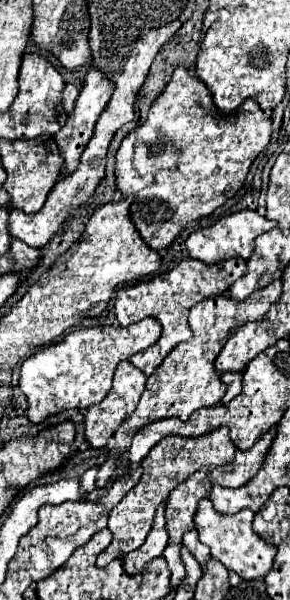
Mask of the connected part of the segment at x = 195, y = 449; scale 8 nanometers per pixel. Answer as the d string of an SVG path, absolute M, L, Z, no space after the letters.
M220 426L220 428L216 428L208 434L202 434L198 438L186 438L186 436L178 436L178 434L170 434L170 436L162 438L162 442L158 442L158 446L154 446L154 450L150 450L150 454L142 460L144 476L140 478L140 482L110 512L108 528L112 530L114 540L110 542L110 546L102 554L98 554L96 564L102 568L110 560L122 558L128 552L136 550L146 540L146 536L152 528L154 512L168 498L168 494L188 474L196 472L200 466L220 466L220 464L232 462L234 452L236 452L236 446L234 446L234 442L230 438L230 430L226 426Z

